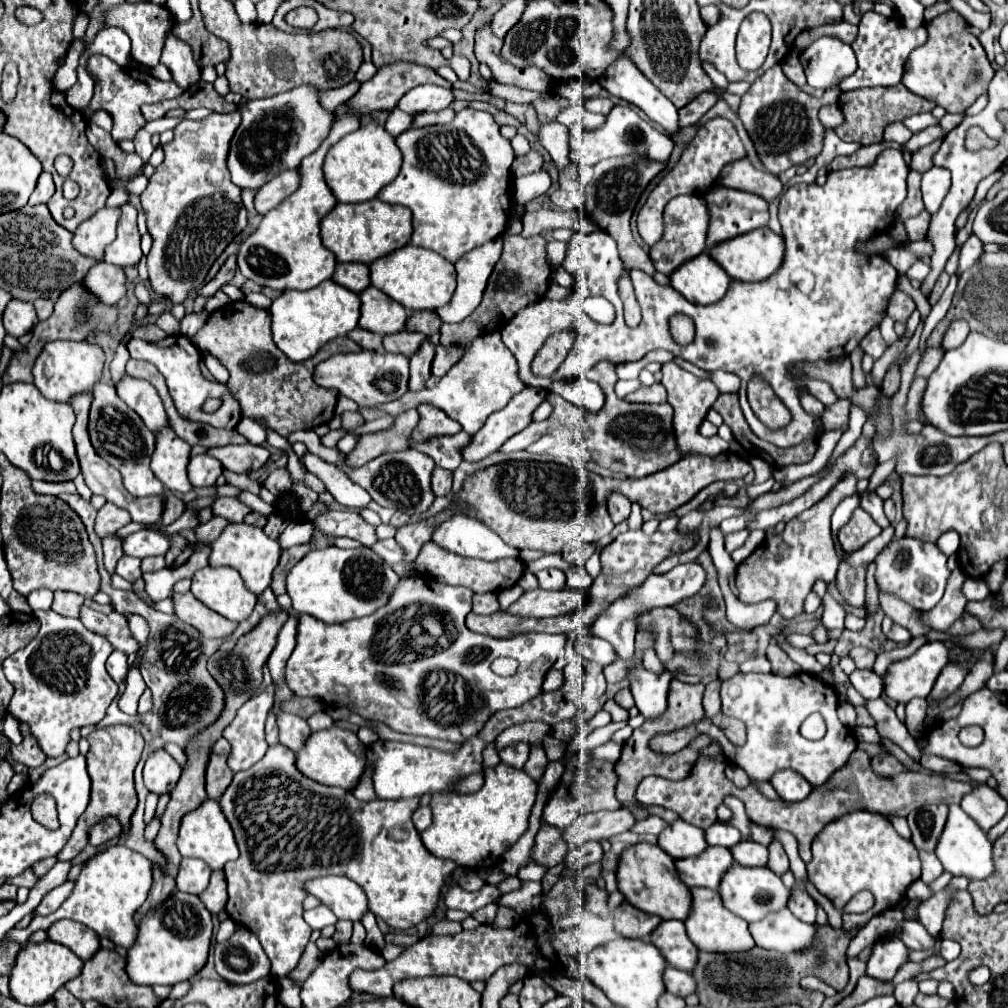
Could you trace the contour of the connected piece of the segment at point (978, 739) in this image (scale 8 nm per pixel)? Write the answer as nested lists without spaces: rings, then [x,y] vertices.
[[[966,727],[960,731],[960,741],[964,741],[966,747],[978,747],[984,741],[984,731],[980,727]]]

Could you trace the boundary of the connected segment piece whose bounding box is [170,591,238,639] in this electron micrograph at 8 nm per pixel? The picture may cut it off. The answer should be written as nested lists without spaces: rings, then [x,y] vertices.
[[[190,591],[188,593],[172,593],[170,599],[174,603],[174,615],[180,621],[198,629],[208,639],[224,639],[224,637],[232,635],[232,631],[238,627],[238,623],[228,621],[226,617],[208,609]]]

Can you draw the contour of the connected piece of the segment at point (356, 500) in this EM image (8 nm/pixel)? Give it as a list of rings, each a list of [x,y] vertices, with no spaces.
[[[324,465],[322,467],[322,475],[318,475],[324,485],[328,487],[328,491],[334,495],[334,499],[338,503],[342,503],[344,507],[350,507],[350,509],[362,509],[370,503],[370,495],[358,487],[356,483],[350,481],[350,477],[342,471],[342,469],[336,469],[336,465]]]

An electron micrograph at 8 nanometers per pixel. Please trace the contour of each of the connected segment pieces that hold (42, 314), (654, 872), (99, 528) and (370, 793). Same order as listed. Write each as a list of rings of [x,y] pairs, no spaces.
[[[36,299],[34,301],[34,307],[36,307],[36,315],[38,315],[38,321],[44,321],[52,315],[52,307],[54,303],[50,299]]]
[[[636,843],[626,847],[620,853],[616,865],[616,883],[618,891],[628,899],[628,903],[636,905],[636,909],[644,913],[658,915],[660,919],[680,919],[680,921],[688,917],[690,889],[678,879],[674,859],[668,857],[658,845]]]
[[[106,503],[98,515],[96,515],[96,525],[94,525],[94,531],[100,539],[116,533],[120,527],[128,525],[132,519],[128,517],[128,511],[116,507],[114,503]]]
[[[369,765],[365,769],[358,786],[352,793],[357,799],[364,802],[372,801],[377,798],[372,785],[372,765]]]

